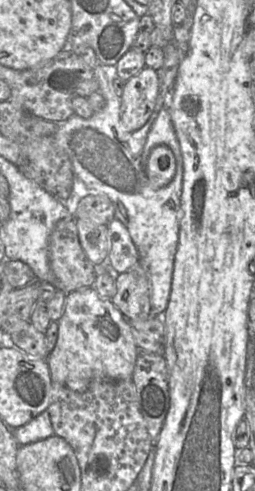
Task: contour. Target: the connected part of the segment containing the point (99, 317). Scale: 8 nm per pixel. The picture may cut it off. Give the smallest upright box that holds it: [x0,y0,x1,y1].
[47,288,139,392]

